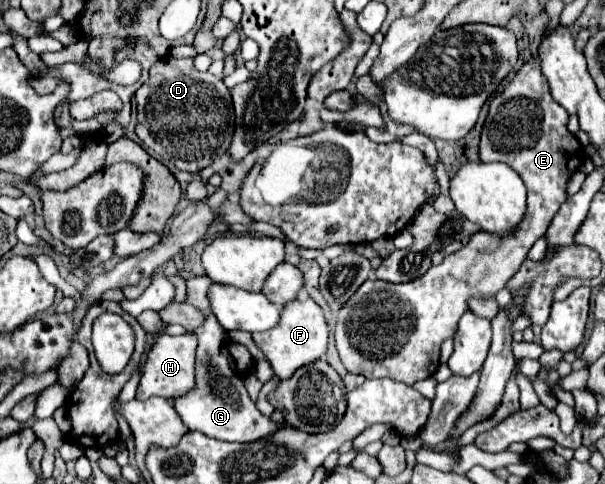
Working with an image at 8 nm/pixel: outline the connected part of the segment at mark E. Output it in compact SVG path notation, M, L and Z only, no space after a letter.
M532 60L522 64L512 82L492 98L488 116L482 128L480 136L480 160L482 162L504 162L510 168L514 168L520 178L524 180L528 188L528 212L522 220L516 234L508 238L496 238L488 232L476 232L466 246L462 246L458 252L448 254L442 264L432 266L424 276L404 282L404 284L392 284L378 278L368 278L356 294L338 310L336 320L336 348L340 354L342 364L352 374L362 374L366 378L394 378L408 386L412 386L418 380L424 380L432 376L438 368L440 360L440 346L446 338L454 336L458 320L468 310L470 298L494 298L498 290L502 290L508 280L518 272L520 264L526 260L526 252L532 248L532 244L542 238L556 216L560 204L566 200L566 182L568 178L578 170L578 166L584 160L584 150L580 150L580 142L576 136L572 136L566 128L568 124L568 112L554 102L548 80L544 78L540 70L540 62Z

